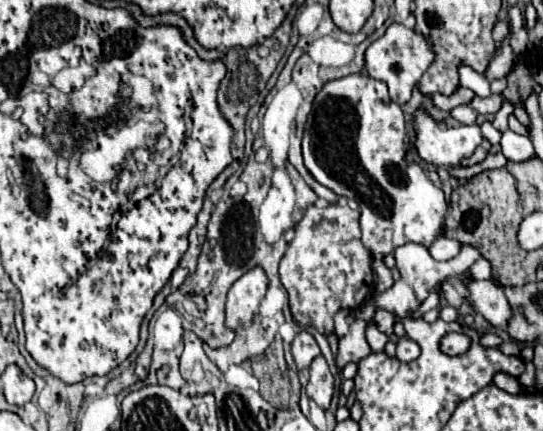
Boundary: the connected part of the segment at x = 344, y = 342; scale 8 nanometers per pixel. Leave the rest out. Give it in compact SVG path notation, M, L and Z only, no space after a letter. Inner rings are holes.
M355 318L349 332L339 338L339 352L337 352L337 368L339 370L343 370L349 362L359 362L361 358L371 354L371 348L365 338L367 326L369 326L369 322Z

